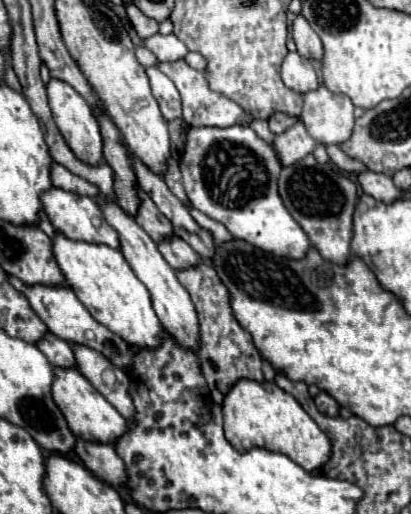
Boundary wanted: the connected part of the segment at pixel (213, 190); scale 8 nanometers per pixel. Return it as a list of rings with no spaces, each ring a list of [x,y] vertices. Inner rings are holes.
[[[248,125],[190,129],[180,159],[184,189],[194,209],[226,225],[236,239],[278,257],[304,259],[312,243],[278,195],[280,169],[282,163],[274,147],[262,141]]]

